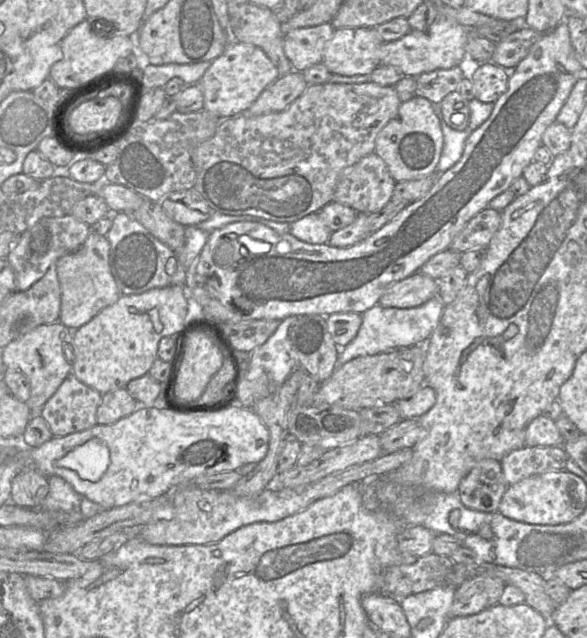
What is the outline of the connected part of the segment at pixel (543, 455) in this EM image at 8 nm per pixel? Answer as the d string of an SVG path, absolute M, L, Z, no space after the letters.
M524 446L500 461L508 485L549 471L564 470L568 455L562 446Z

